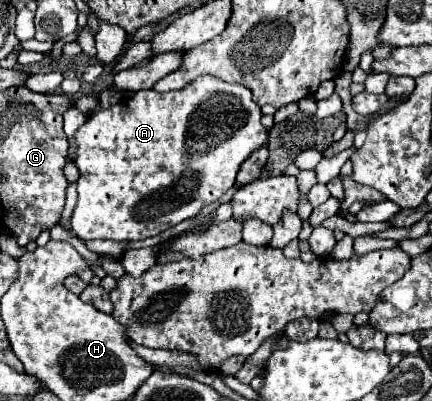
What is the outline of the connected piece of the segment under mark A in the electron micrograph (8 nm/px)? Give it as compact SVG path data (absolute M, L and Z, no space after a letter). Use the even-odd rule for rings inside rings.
M199 76L197 80L189 82L187 86L183 86L181 90L173 90L173 92L157 92L157 90L139 90L133 98L129 98L123 104L115 104L109 110L95 110L87 122L75 132L75 166L79 168L79 180L77 180L77 206L73 210L71 216L71 228L73 232L83 238L83 240L143 240L143 238L151 238L157 236L159 232L187 220L193 218L195 214L199 214L205 206L219 202L227 190L233 188L235 184L235 174L239 172L241 164L255 152L259 150L265 142L267 142L269 130L261 124L261 110L259 106L253 102L251 98L251 90L247 90L241 84L229 84L223 82L221 78L215 76Z

